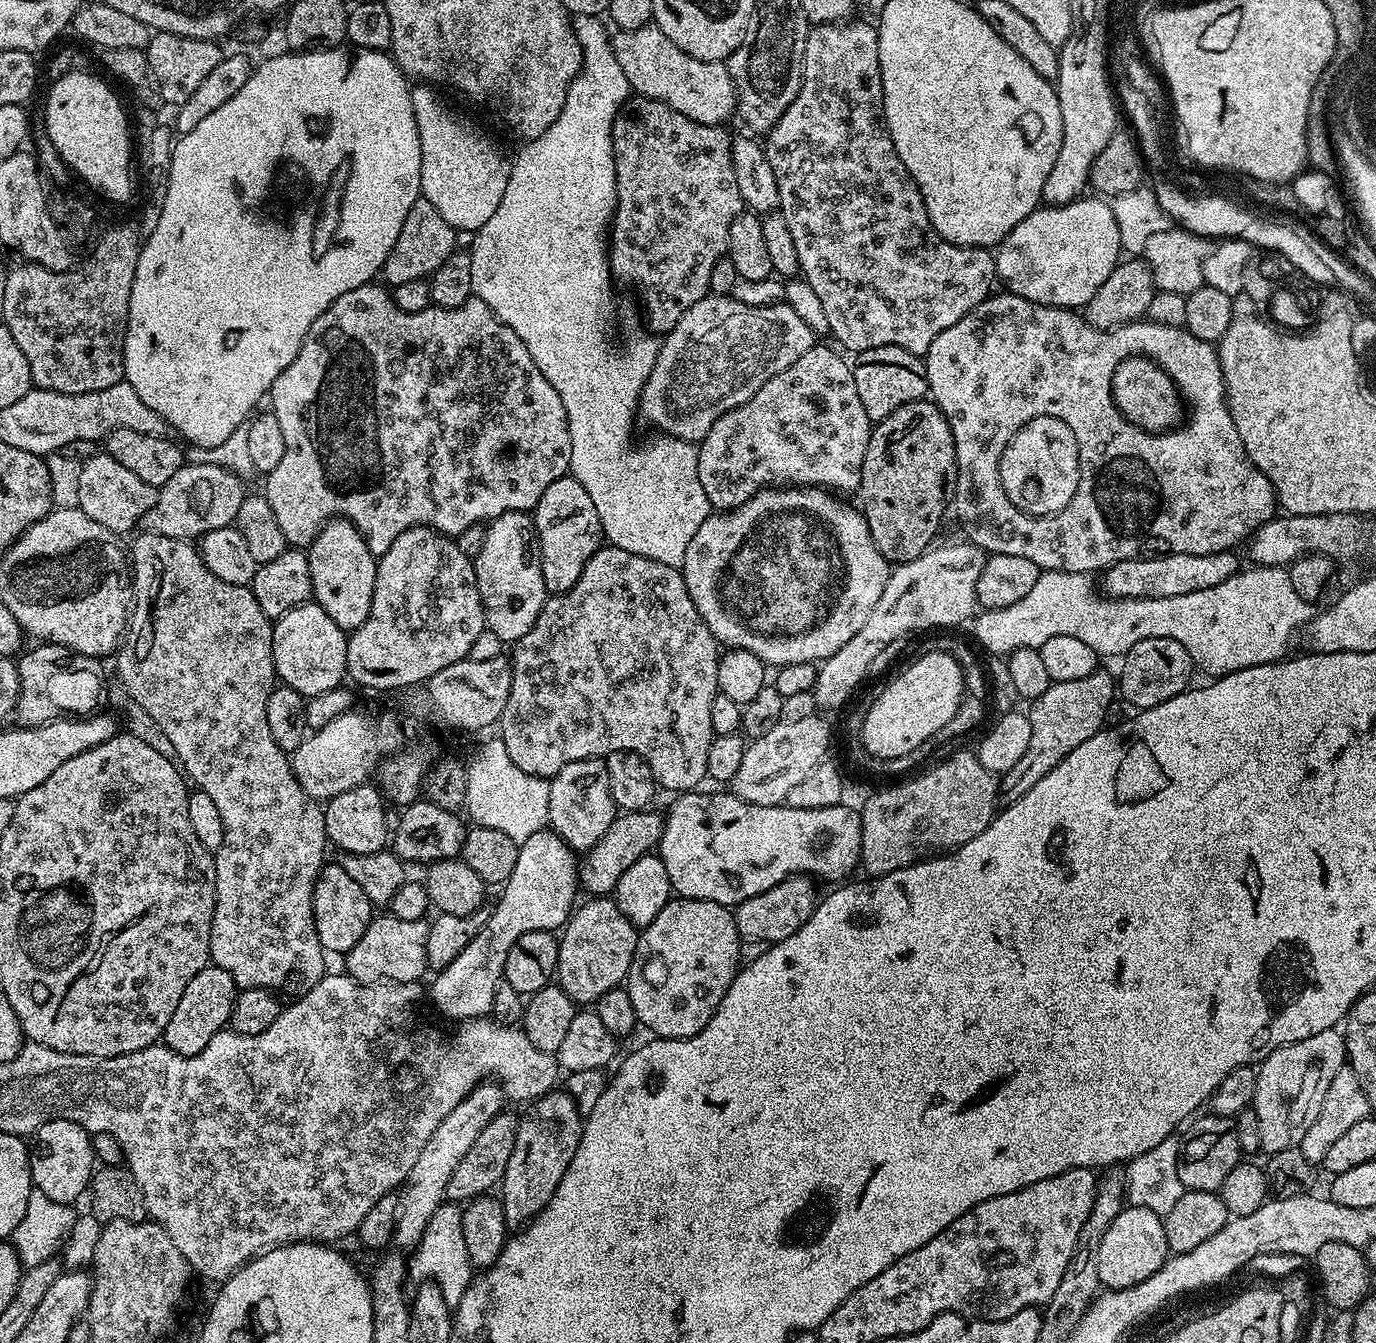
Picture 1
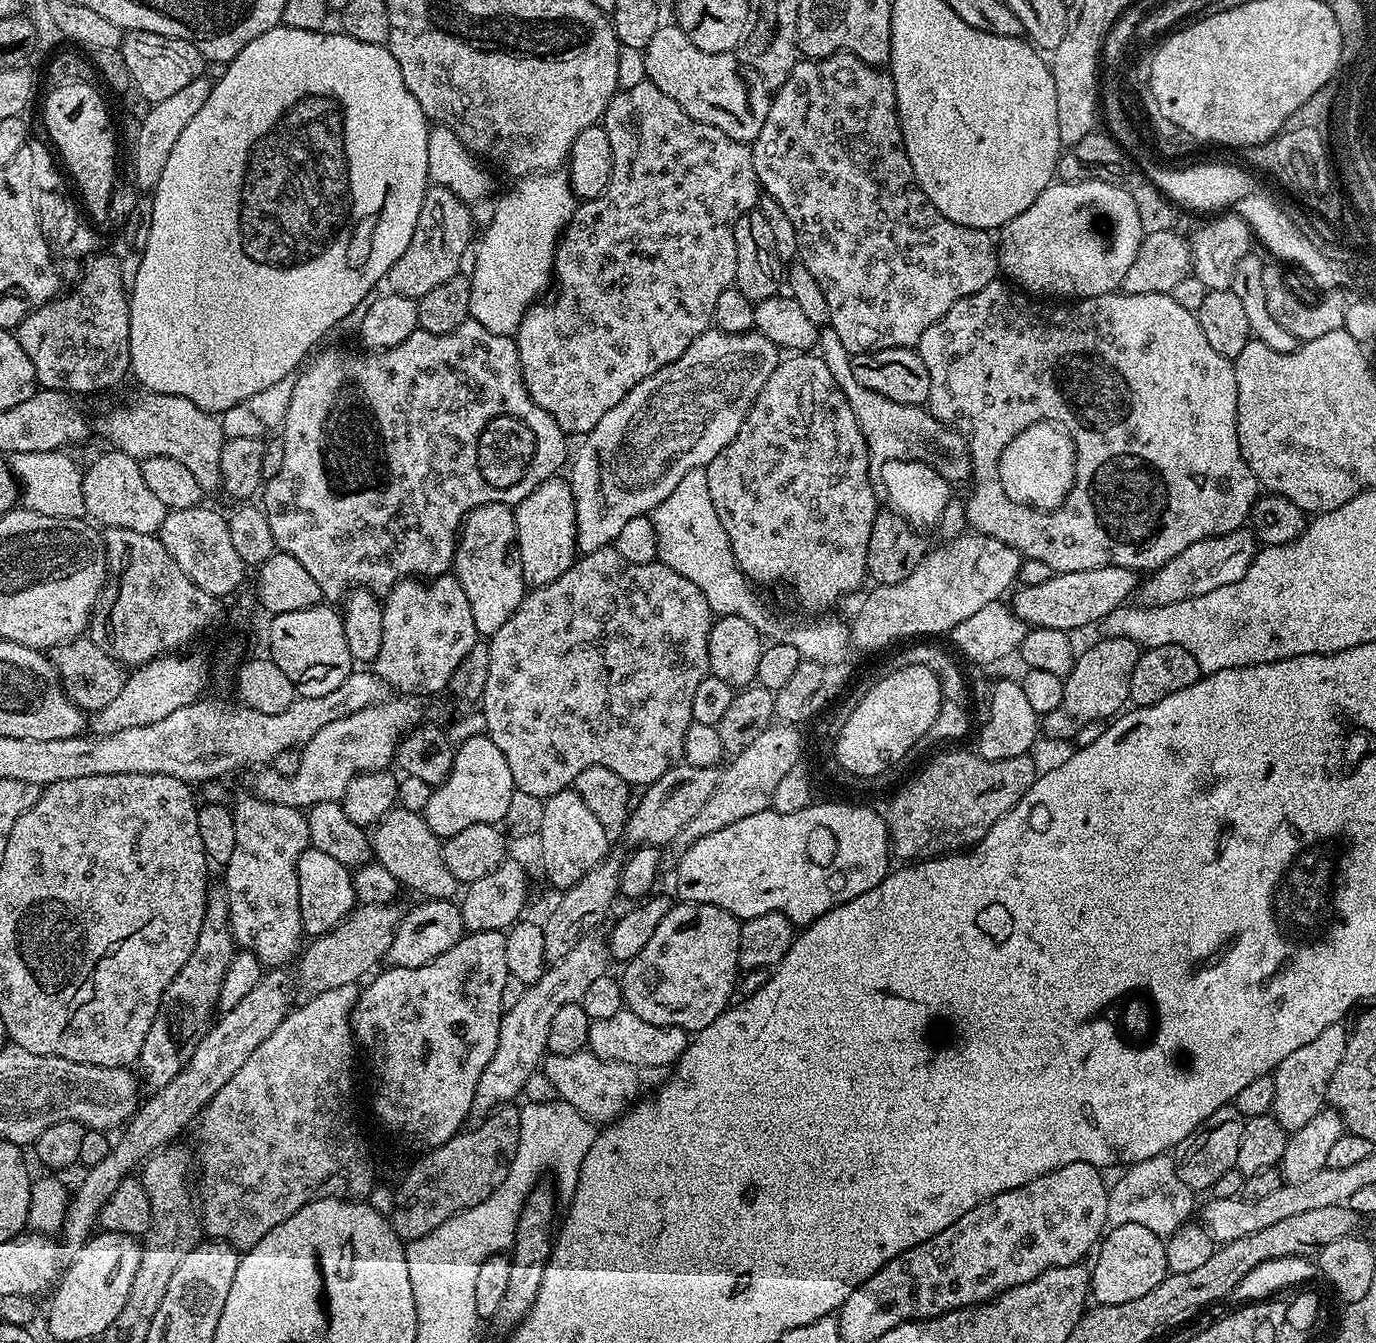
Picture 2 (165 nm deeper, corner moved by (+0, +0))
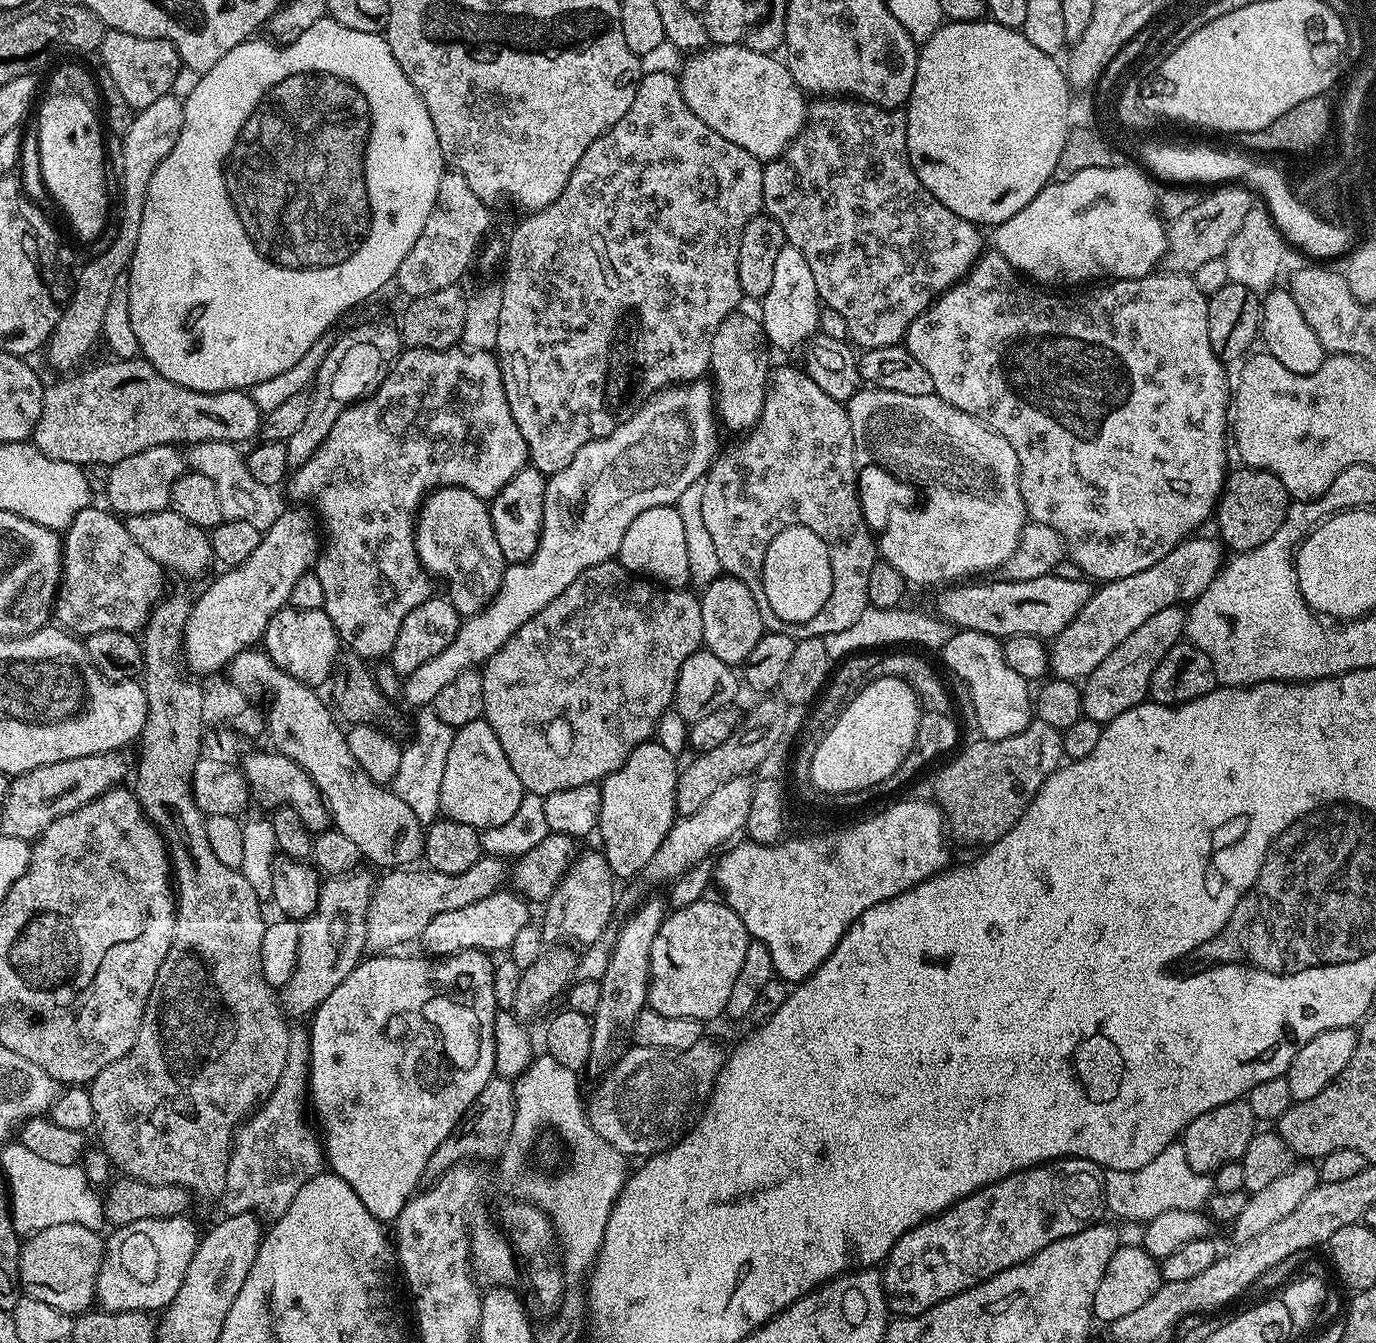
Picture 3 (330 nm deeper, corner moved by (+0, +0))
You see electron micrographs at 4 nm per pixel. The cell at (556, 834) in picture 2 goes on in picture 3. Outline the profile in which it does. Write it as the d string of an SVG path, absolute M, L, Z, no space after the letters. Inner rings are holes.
M581 851L562 882L543 905L544 939L552 946L587 946L605 935L604 930L616 908L616 884L603 851Z

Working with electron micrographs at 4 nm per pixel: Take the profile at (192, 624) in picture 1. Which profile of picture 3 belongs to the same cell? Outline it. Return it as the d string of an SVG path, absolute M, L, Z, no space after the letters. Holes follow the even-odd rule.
M104 506L84 508L62 536L55 623L80 638L102 630L139 633L153 604L161 599L160 575L160 564L130 538L128 525L119 515Z

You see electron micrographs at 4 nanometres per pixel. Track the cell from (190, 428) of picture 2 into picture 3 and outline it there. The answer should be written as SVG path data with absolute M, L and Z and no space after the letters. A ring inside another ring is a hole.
M203 440L200 444L193 444L187 449L186 460L191 471L206 474L218 486L218 502L222 506L225 520L246 522L254 526L261 534L270 530L274 522L278 522L280 515L286 511L285 505L280 505L276 488L262 486L262 482L250 474L250 466L243 451L230 442L217 440Z

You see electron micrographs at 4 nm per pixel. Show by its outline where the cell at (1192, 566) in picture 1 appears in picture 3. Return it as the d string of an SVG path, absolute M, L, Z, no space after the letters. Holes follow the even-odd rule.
M1054 575L1029 580L1005 580L997 578L989 584L968 582L963 586L948 586L936 600L935 615L945 624L960 630L974 630L997 638L1009 636L1039 636L1054 638L1086 606L1094 588L1087 579L1076 581L1058 578Z

